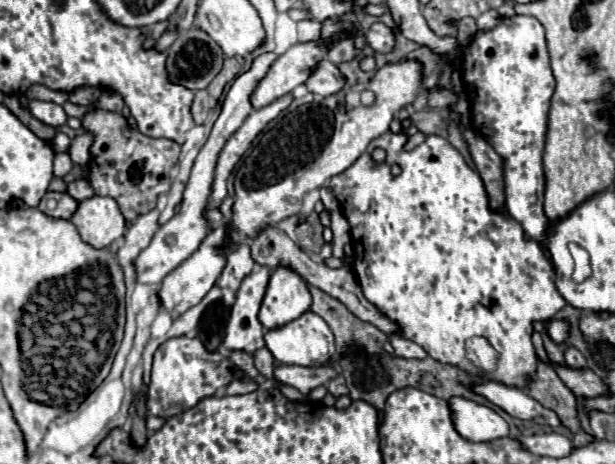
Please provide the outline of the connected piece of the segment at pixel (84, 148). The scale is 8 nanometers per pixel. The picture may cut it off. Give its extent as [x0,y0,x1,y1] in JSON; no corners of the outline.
[68,133,94,165]

